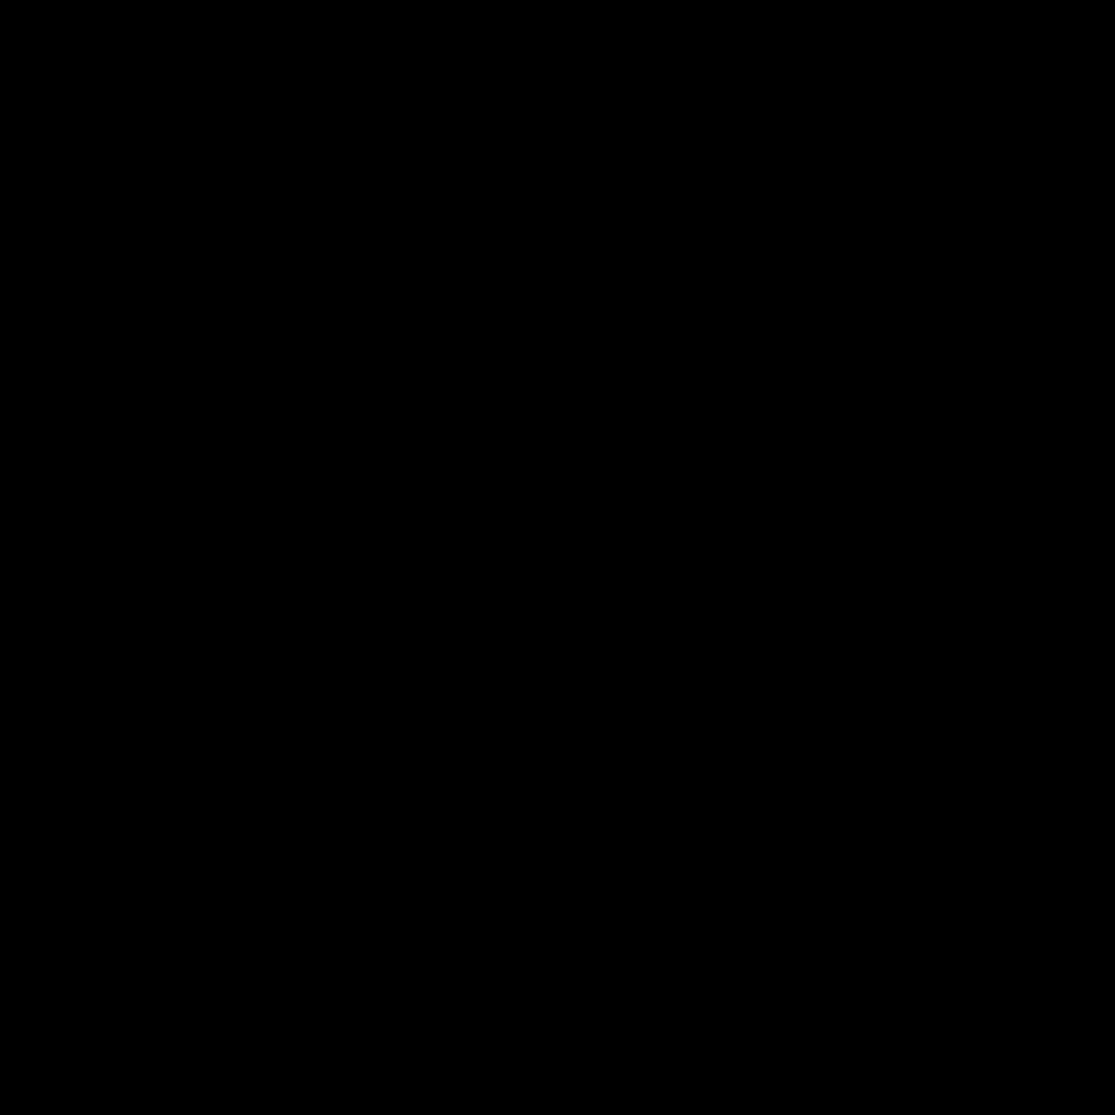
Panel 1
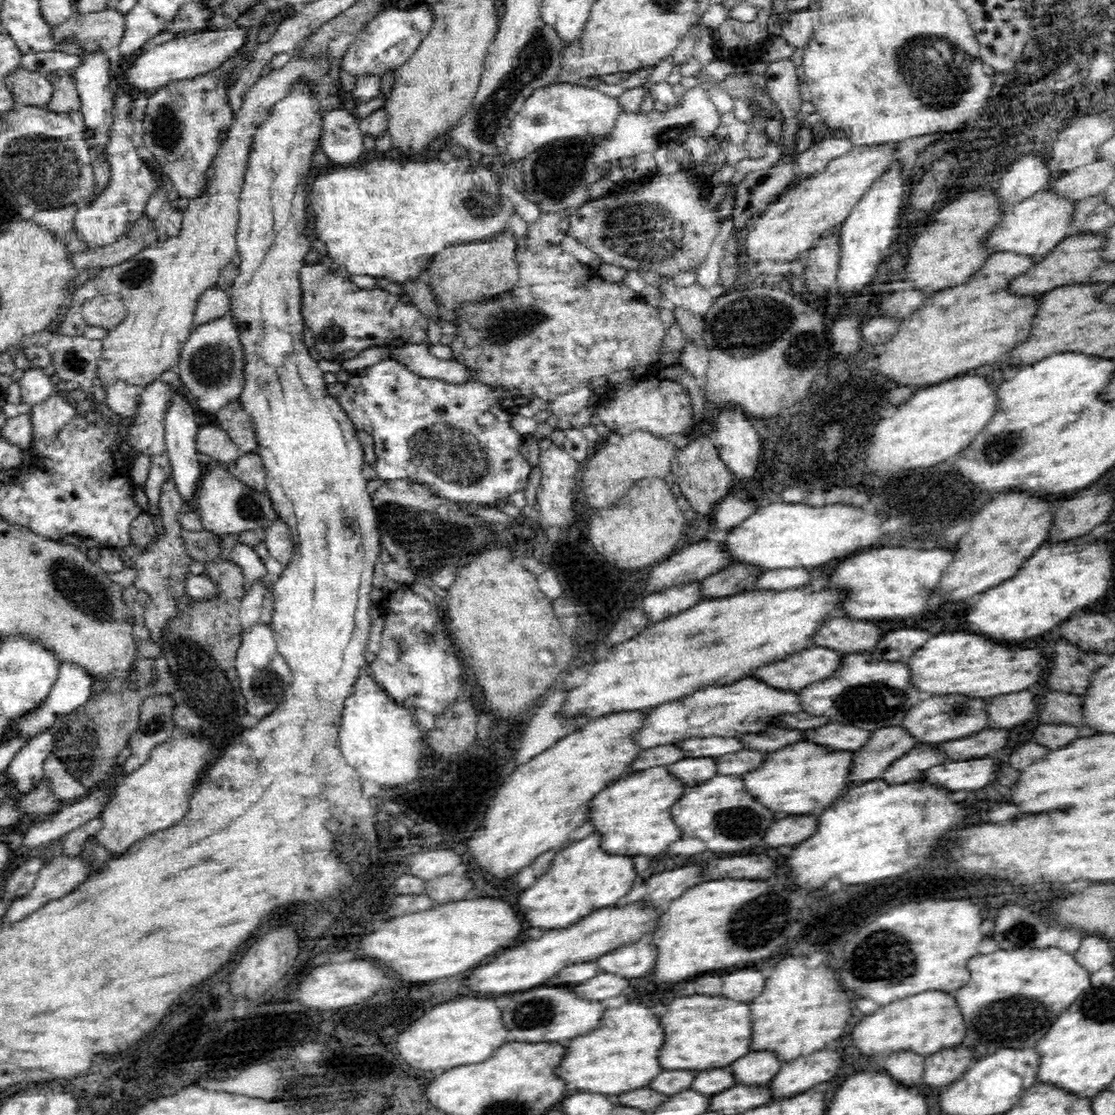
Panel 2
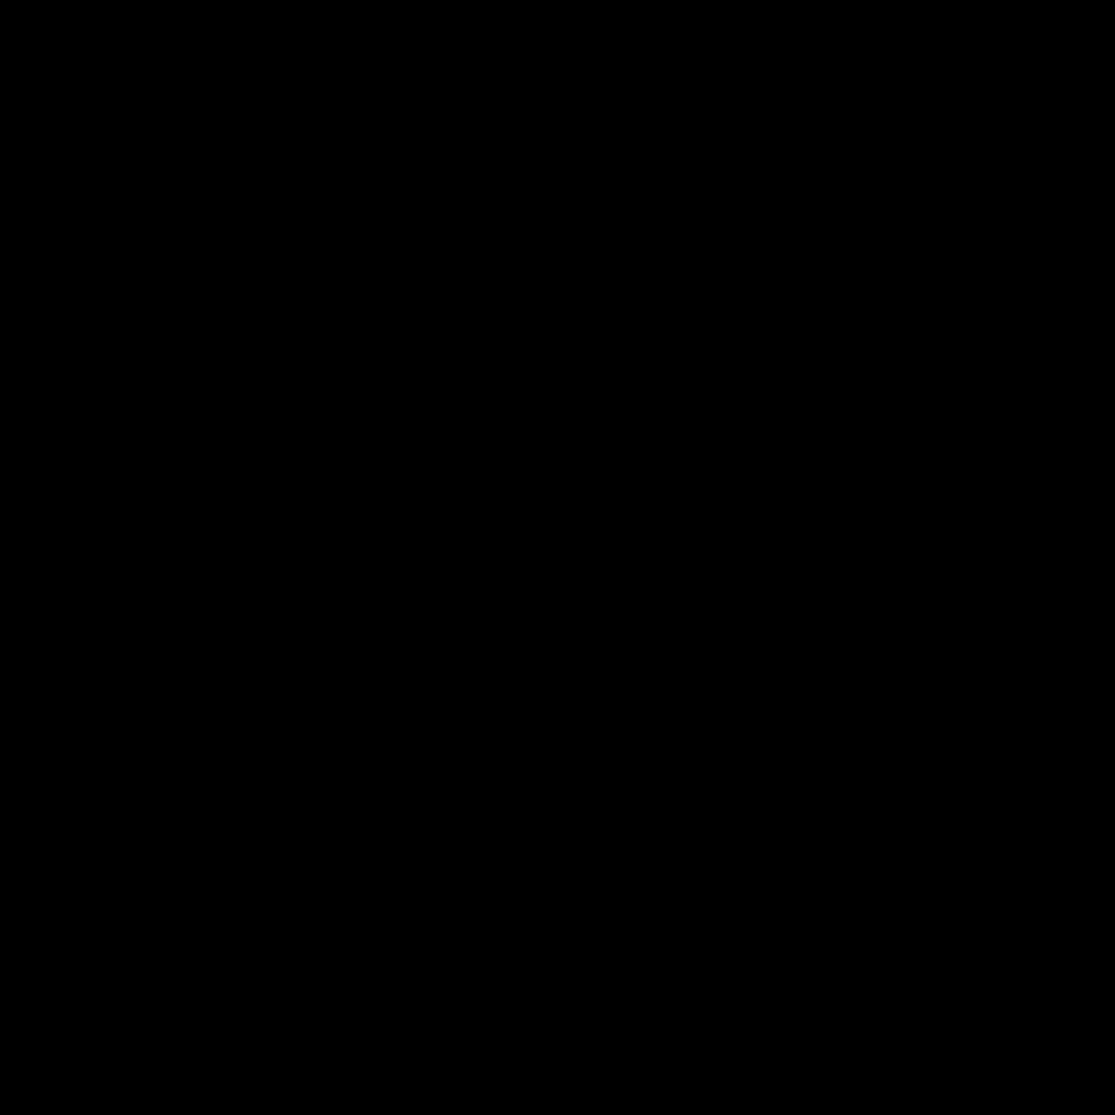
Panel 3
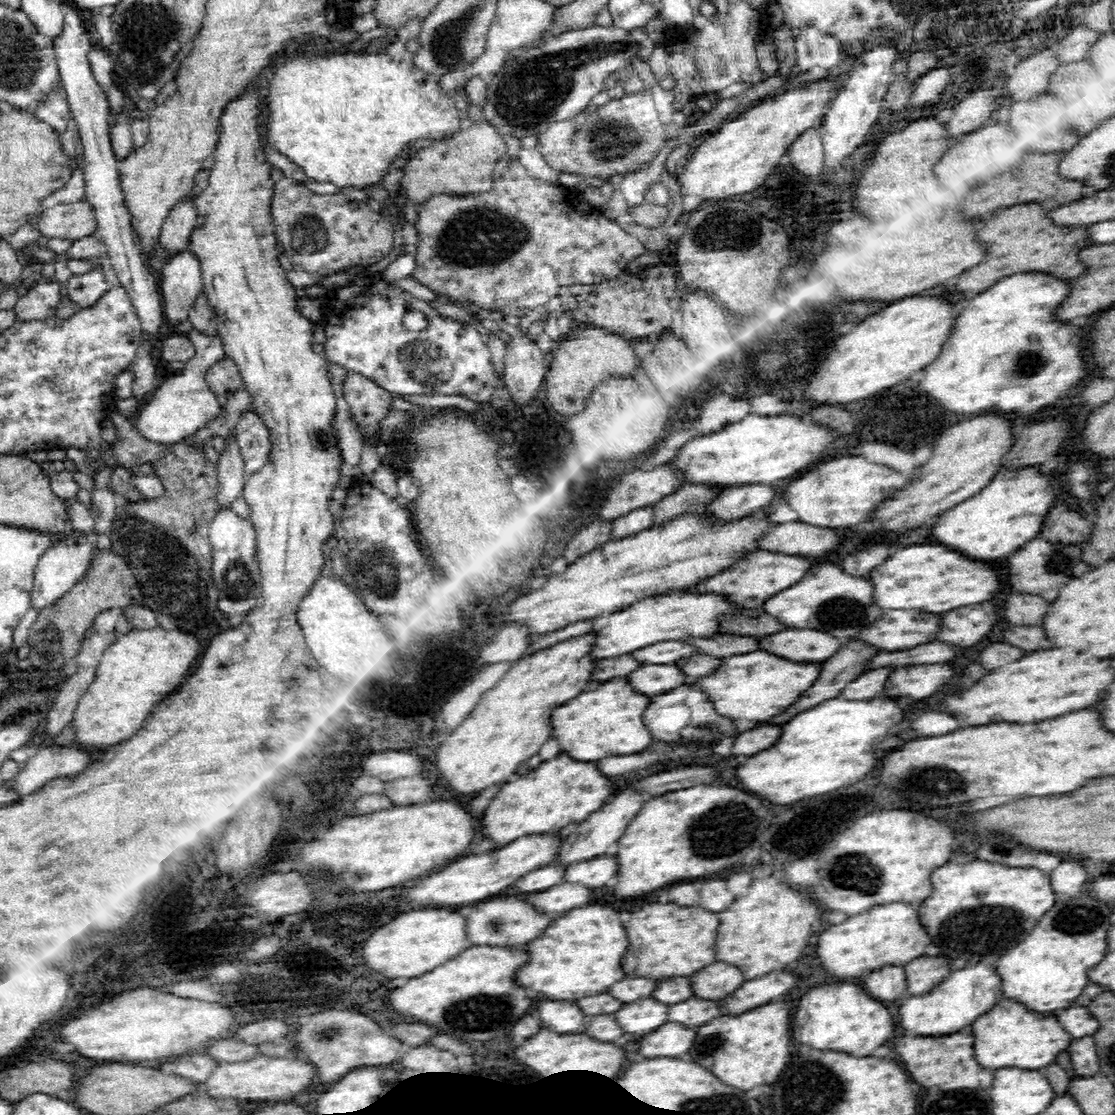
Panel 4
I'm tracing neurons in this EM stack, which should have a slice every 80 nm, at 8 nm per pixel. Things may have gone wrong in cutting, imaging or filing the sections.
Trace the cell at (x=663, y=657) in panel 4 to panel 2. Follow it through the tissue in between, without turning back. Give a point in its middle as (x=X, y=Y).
(x=696, y=748)

